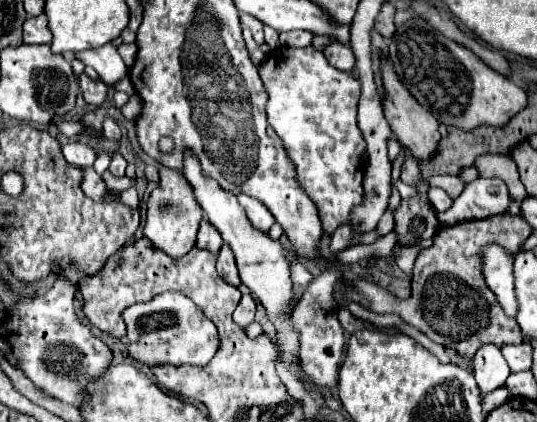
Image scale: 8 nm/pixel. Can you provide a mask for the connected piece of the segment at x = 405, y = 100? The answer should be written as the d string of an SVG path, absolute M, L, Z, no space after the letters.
M383 60L381 66L381 80L383 80L383 110L385 116L391 124L391 130L395 134L395 138L409 148L409 152L415 156L415 160L427 160L435 154L435 148L439 144L441 134L437 132L439 122L435 120L435 116L431 116L431 112L427 112L413 96L411 92L407 92L407 88L403 88L401 80L395 76L395 70L391 68L389 60Z

